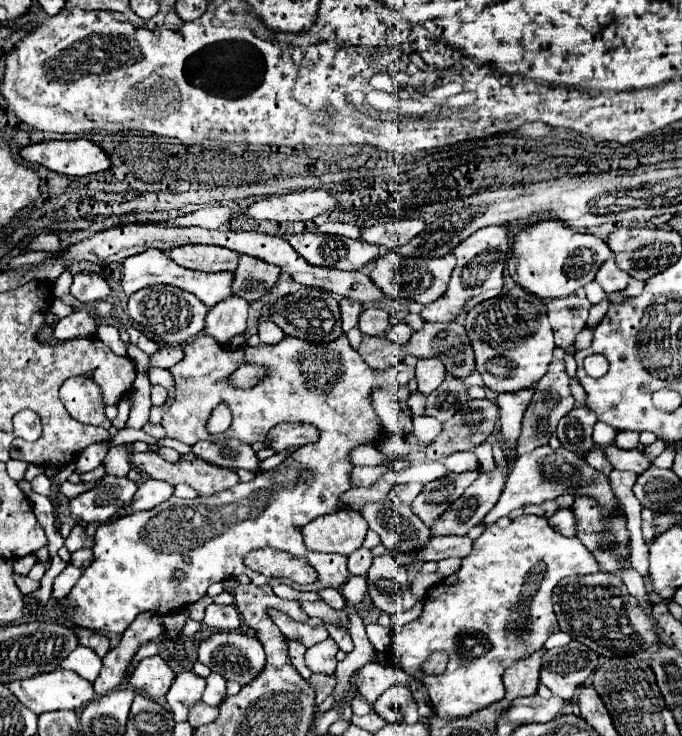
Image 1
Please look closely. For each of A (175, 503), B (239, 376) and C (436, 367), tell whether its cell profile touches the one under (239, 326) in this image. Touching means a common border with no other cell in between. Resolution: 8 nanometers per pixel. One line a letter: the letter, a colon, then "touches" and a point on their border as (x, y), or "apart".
A: touches (215, 340)
B: apart
C: apart

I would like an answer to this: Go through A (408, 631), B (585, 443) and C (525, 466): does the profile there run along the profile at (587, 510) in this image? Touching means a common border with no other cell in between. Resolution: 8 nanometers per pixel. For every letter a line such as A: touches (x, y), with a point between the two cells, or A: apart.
A: touches (587, 550)
B: apart
C: touches (599, 507)

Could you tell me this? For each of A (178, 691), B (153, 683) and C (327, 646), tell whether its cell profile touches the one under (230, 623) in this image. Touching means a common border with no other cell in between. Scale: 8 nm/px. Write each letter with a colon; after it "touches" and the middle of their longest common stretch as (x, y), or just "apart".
A: apart
B: apart
C: apart

